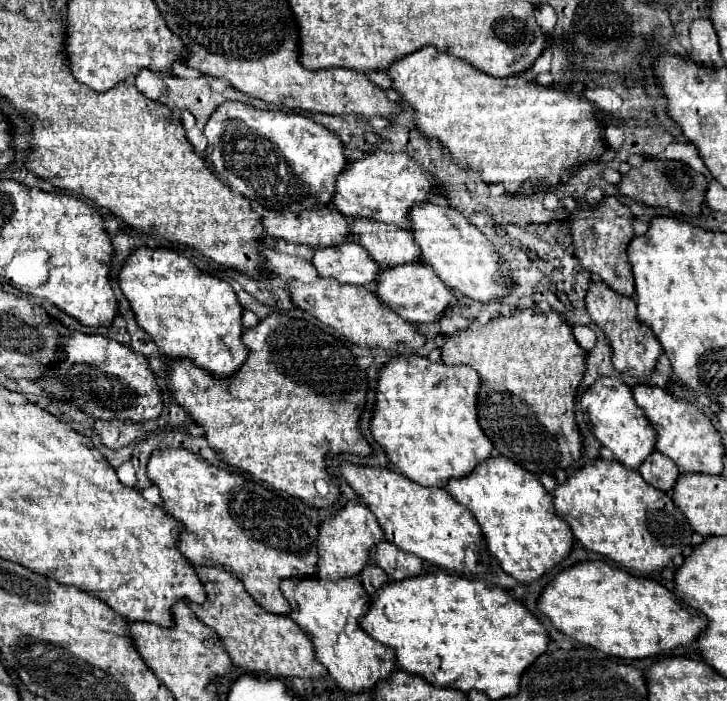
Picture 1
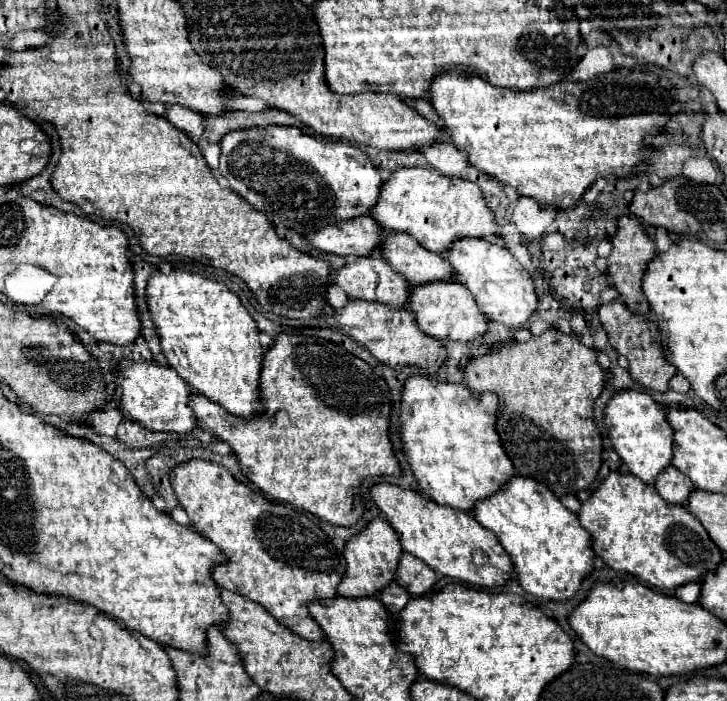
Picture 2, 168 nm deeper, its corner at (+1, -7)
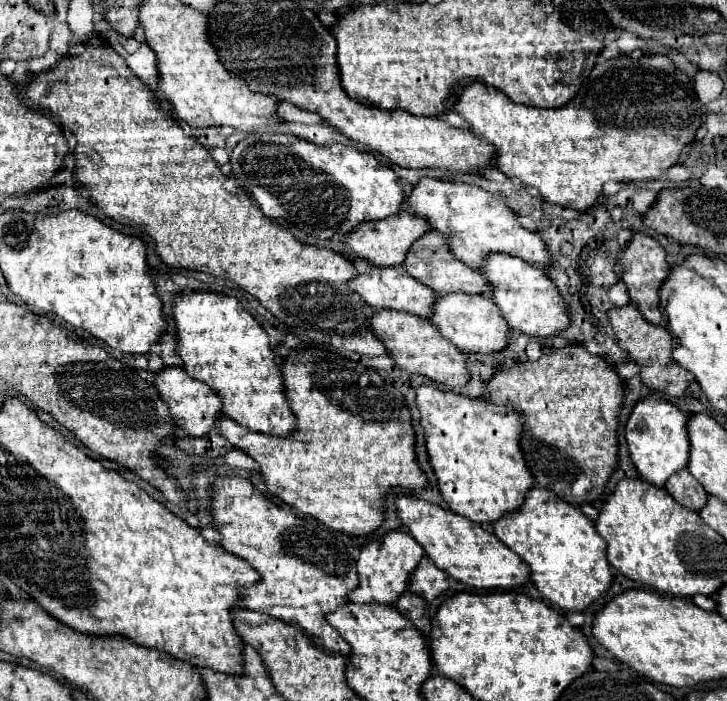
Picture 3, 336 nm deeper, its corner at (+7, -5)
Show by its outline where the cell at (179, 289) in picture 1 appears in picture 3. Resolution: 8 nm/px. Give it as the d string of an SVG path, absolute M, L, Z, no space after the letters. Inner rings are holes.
M178 292L172 298L172 308L176 322L176 352L182 358L182 368L186 370L186 374L214 388L214 392L222 400L222 412L240 426L264 434L288 436L294 430L294 414L282 394L280 370L274 364L268 336L260 328L260 324L240 306L234 296L224 296L216 292Z

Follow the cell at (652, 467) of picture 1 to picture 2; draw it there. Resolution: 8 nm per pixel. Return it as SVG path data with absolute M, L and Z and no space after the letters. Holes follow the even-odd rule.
M668 466L656 480L654 488L658 490L658 494L664 500L670 500L672 504L686 504L690 494L694 492L694 484L692 480L688 480L688 476L684 476L680 470L676 470L674 466Z

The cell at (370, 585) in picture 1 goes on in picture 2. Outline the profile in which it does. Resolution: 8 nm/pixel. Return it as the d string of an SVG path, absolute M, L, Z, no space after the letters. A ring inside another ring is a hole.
M392 582L388 584L380 594L378 594L378 600L388 608L388 610L394 610L394 614L398 614L406 602L410 600L410 594L398 584L398 582Z

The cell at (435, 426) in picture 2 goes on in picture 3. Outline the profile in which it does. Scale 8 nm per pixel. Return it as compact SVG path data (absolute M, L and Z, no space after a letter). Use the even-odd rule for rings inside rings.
M432 384L416 388L416 406L420 410L420 426L424 428L428 462L436 474L438 490L448 508L484 526L496 522L506 512L514 512L522 504L526 490L532 486L530 472L522 462L522 452L518 452L518 434L522 426L518 412L484 398L468 398L452 390L440 390Z

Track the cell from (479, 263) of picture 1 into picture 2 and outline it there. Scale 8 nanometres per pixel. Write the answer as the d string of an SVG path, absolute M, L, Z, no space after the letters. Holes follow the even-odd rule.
M462 238L444 252L444 258L454 268L456 282L464 284L476 298L480 310L488 320L500 322L508 328L522 328L538 308L538 294L528 270L498 244L478 238Z

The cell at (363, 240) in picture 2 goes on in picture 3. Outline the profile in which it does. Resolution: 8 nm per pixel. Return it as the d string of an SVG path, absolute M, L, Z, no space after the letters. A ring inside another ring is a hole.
M400 212L400 214L394 214L394 216L384 218L384 220L374 220L374 222L362 222L362 224L358 224L342 240L342 244L354 256L366 260L372 266L396 266L396 264L402 264L402 260L406 256L406 250L410 248L410 244L414 242L414 238L420 238L428 230L430 228L426 226L426 222L422 222L422 218L414 218L408 212Z

